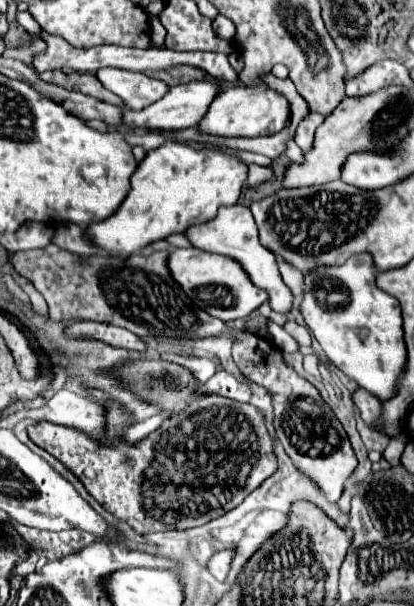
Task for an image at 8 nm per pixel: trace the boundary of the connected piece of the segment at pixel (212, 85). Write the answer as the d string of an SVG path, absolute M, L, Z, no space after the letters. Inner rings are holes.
M195 80L187 84L173 86L161 100L153 102L143 110L123 110L123 120L131 130L183 130L197 126L199 120L205 116L211 100L221 92L219 80Z

